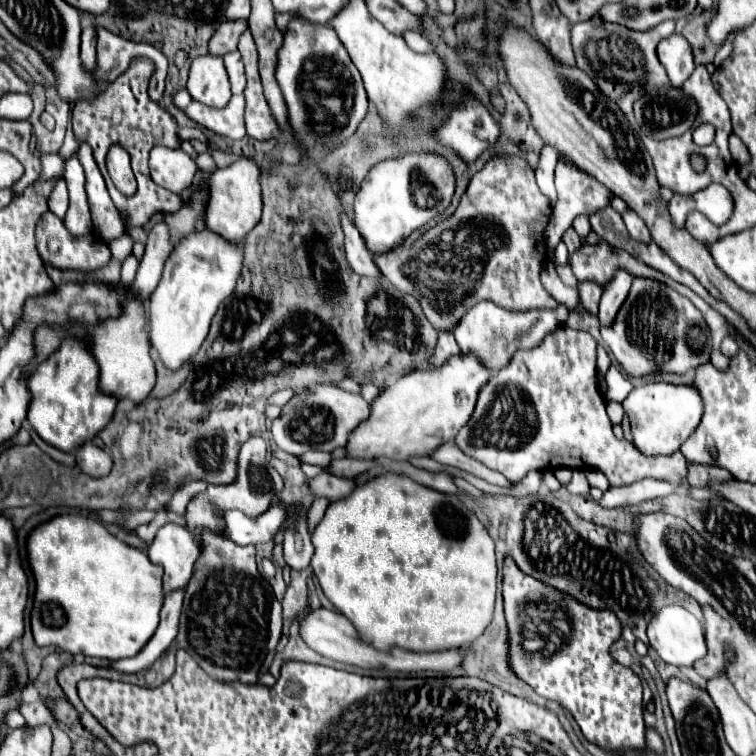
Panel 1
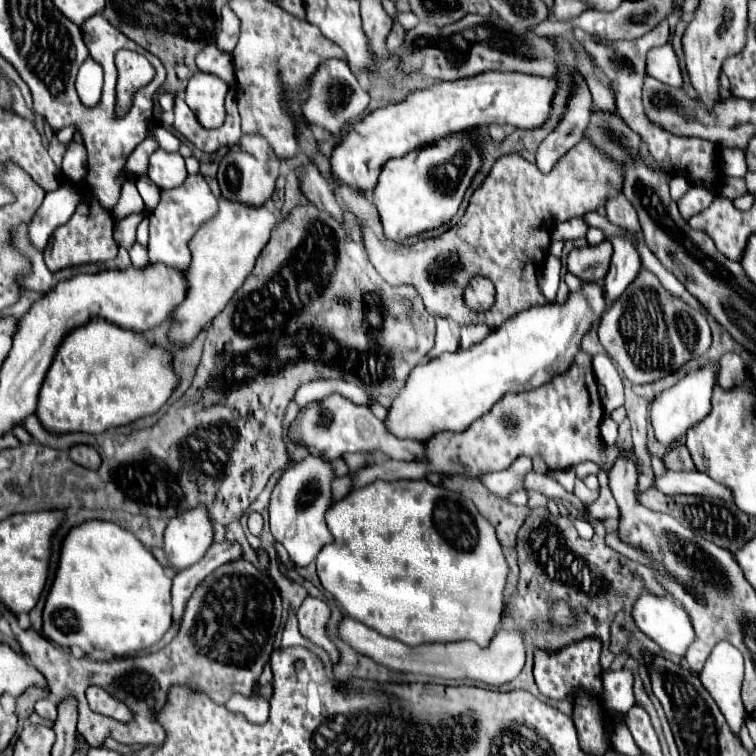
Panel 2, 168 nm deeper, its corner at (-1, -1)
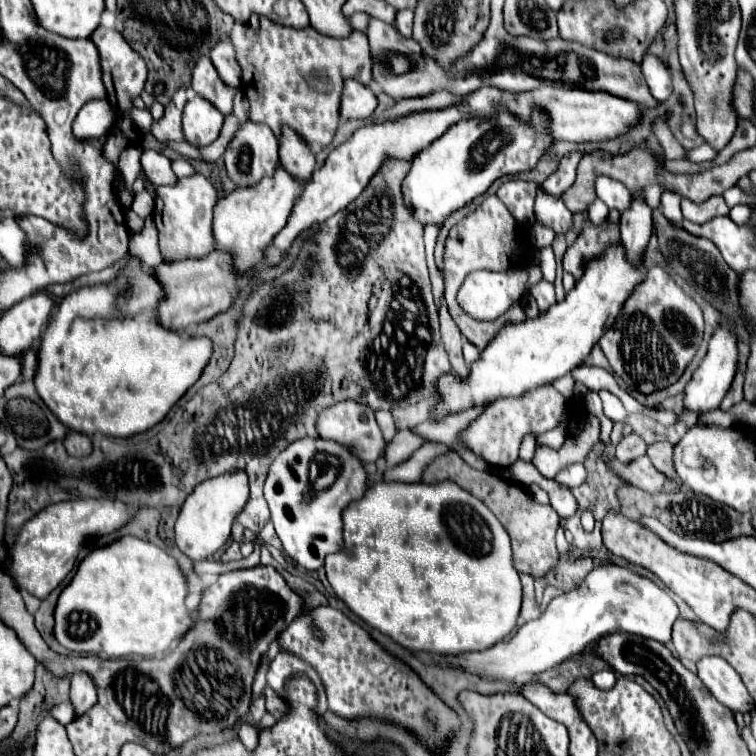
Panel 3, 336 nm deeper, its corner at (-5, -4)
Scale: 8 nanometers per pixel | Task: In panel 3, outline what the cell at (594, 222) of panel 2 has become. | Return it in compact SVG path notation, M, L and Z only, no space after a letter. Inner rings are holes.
M542 186L538 188L538 194L536 194L534 214L536 214L536 222L542 222L544 226L554 228L556 234L566 234L572 228L570 210L564 206L560 198L554 198L554 194L546 194Z

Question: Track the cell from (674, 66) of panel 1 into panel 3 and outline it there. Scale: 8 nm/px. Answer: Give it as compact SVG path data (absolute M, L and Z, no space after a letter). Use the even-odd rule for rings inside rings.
M646 54L642 62L642 72L652 96L656 100L660 98L660 102L668 100L668 96L672 94L672 74L668 64L654 54Z

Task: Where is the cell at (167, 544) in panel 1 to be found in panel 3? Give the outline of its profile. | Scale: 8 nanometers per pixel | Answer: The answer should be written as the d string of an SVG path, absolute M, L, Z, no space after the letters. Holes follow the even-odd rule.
M244 472L224 474L198 484L194 492L186 498L174 526L176 546L180 548L180 552L184 552L194 562L208 560L210 554L216 554L228 542L232 522L246 504L246 500L248 500L248 478Z

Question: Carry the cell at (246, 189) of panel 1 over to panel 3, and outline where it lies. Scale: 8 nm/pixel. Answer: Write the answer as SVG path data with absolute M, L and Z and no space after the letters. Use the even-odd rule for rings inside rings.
M244 122L244 126L238 130L238 134L234 136L234 140L228 144L226 152L224 152L224 162L226 162L226 170L230 180L238 186L238 188L246 188L246 186L256 186L264 176L270 176L276 172L280 158L278 158L278 140L274 136L274 132L264 126L264 124L254 124L254 122Z

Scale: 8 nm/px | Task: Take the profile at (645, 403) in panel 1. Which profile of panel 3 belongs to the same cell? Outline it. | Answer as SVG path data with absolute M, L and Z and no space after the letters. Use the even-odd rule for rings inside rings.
M726 326L716 328L716 332L710 340L706 358L696 368L692 380L688 382L688 386L684 390L684 408L690 410L690 412L696 412L696 414L716 410L720 406L724 394L728 392L730 384L732 384L732 378L736 374L736 362L738 362L738 356L736 356L736 336L734 336L734 332Z

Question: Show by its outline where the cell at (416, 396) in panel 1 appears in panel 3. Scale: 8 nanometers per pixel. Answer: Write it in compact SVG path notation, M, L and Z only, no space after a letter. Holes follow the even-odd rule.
M622 244L610 246L600 258L592 260L586 266L584 276L566 294L564 302L556 302L546 312L540 312L536 318L528 318L518 324L506 324L490 340L490 344L482 350L480 358L476 362L472 362L466 378L454 374L454 372L442 374L442 378L438 378L438 390L436 390L438 402L432 408L430 418L434 418L434 414L450 414L450 410L468 410L470 406L478 406L478 402L496 402L498 398L520 398L522 394L526 394L538 386L552 384L554 380L570 374L576 366L580 366L586 360L586 356L590 354L592 346L614 324L614 318L618 316L622 304L626 302L626 298L630 296L634 286L642 282L644 266L632 266L622 252L624 252Z

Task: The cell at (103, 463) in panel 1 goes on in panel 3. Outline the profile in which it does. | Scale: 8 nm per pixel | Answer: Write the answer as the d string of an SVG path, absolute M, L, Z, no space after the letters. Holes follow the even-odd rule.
M70 432L66 438L64 438L64 446L68 450L70 456L90 456L92 452L92 442L86 434L78 434L78 432Z

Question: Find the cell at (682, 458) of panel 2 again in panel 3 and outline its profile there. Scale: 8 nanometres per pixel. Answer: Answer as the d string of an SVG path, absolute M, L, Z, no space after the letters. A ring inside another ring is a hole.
M656 442L648 446L648 456L660 472L664 472L666 476L674 476L674 444Z

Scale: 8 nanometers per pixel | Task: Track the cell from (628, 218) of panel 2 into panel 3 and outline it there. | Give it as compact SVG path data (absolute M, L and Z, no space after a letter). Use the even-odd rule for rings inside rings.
M598 176L596 180L596 194L598 198L612 210L624 212L630 208L630 202L634 200L632 194L626 190L626 186L622 186L622 182L612 180L608 176Z

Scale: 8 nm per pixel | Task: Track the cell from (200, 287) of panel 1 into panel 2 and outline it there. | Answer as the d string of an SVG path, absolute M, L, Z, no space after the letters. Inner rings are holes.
M224 197L218 199L218 213L206 221L190 241L192 263L186 269L188 295L172 315L174 325L170 329L170 339L174 343L190 343L194 335L226 307L236 289L254 269L276 221L278 217L270 203L264 203L262 207L246 207L244 203L228 201Z

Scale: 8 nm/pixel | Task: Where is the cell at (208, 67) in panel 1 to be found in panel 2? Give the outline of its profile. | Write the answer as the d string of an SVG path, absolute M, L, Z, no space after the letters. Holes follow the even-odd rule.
M196 73L186 87L186 105L194 111L204 129L216 129L224 123L224 95L228 87L214 75Z

